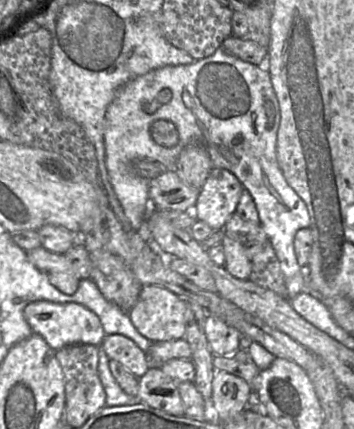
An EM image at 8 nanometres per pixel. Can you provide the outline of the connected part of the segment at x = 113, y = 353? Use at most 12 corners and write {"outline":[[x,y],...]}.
{"outline":[[121,334],[100,346],[137,378],[151,365],[146,353]]}

